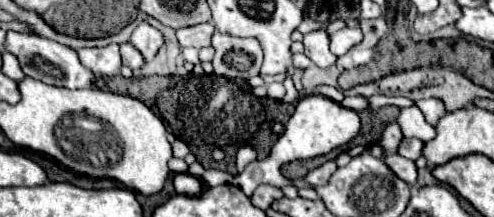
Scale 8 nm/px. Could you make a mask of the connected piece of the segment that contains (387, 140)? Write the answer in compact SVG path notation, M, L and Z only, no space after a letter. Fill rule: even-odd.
M397 123L387 125L387 129L383 131L383 137L379 141L381 143L381 149L383 149L383 159L389 157L389 155L393 155L393 153L397 153L401 139L403 139L403 133L401 133L399 125Z

